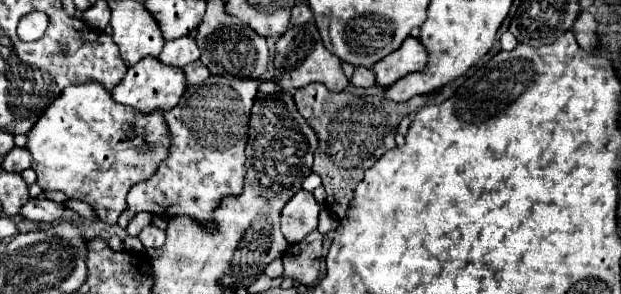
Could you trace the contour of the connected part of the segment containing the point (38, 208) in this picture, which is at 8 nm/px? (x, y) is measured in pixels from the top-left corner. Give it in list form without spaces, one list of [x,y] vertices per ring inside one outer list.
[[[29,199],[29,203],[25,203],[23,207],[23,217],[31,221],[59,223],[63,217],[63,205],[49,199]]]

